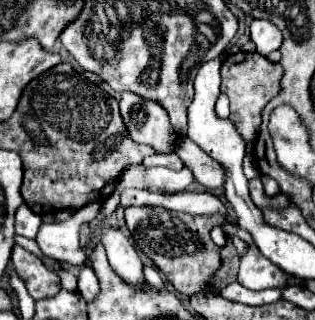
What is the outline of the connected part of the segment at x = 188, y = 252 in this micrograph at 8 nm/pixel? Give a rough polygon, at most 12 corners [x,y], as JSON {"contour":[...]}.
{"contour":[[131,206],[137,246],[177,292],[215,290],[219,214]]}

